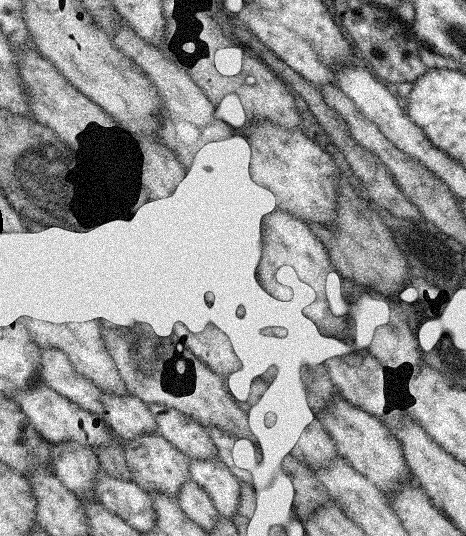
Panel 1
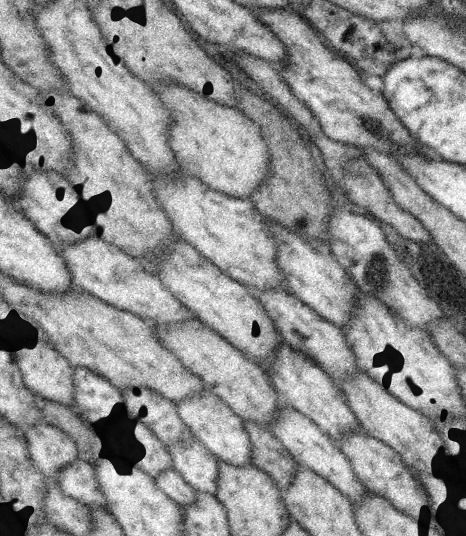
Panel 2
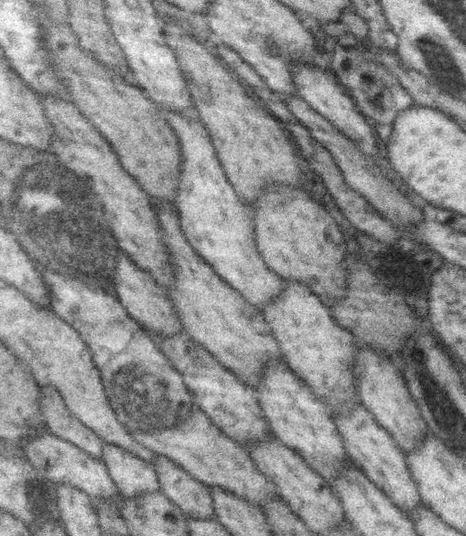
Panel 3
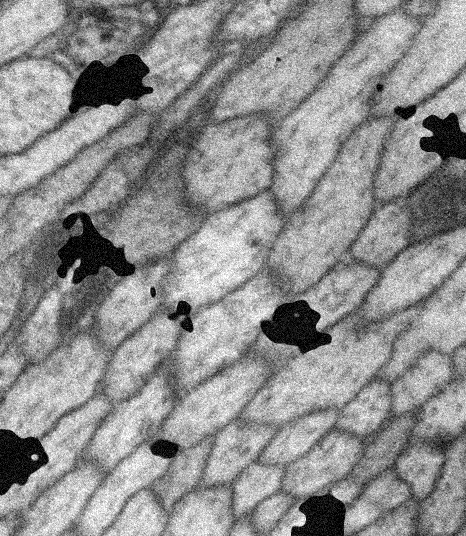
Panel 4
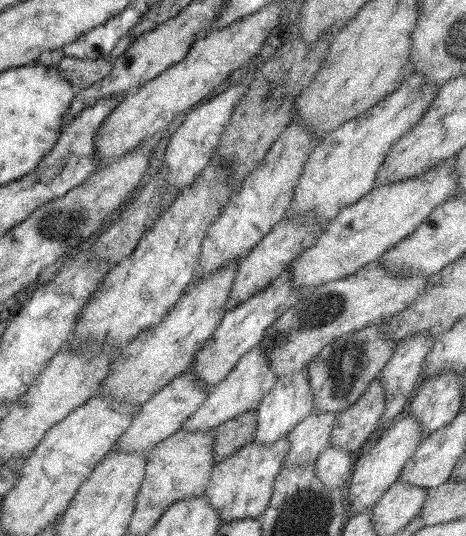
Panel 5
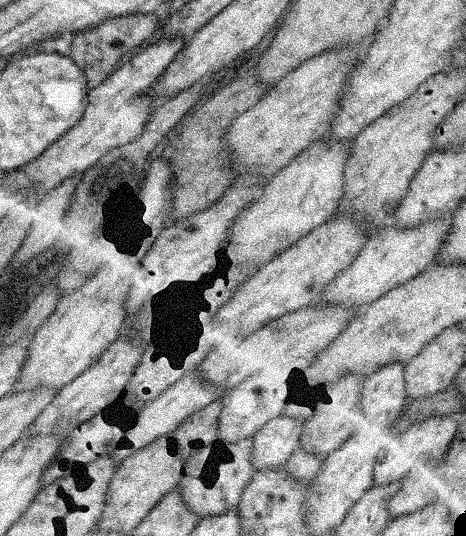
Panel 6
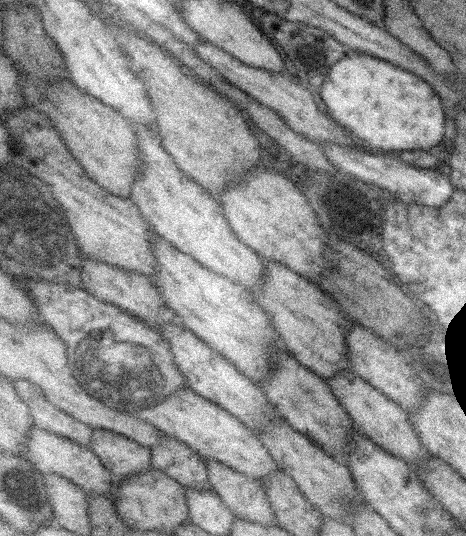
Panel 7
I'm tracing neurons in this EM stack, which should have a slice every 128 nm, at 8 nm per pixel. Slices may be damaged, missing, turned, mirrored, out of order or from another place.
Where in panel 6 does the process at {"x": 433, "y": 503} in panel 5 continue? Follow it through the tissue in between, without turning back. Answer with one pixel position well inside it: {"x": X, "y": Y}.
{"x": 415, "y": 492}

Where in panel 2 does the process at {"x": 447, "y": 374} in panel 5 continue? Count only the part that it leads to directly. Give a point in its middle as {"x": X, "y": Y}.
{"x": 52, "y": 448}

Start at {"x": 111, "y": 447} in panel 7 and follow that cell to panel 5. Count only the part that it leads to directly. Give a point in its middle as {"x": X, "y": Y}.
{"x": 400, "y": 373}

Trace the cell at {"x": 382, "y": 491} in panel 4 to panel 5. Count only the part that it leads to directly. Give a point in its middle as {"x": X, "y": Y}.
{"x": 432, "y": 462}

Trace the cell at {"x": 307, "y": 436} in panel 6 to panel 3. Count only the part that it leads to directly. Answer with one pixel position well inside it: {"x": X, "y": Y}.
{"x": 157, "y": 526}

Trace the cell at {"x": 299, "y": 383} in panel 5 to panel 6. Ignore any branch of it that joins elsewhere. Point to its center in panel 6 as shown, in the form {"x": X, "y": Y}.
{"x": 244, "y": 408}

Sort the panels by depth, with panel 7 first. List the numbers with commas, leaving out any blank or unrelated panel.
7, 3, 1, 4, 2, 6, 5

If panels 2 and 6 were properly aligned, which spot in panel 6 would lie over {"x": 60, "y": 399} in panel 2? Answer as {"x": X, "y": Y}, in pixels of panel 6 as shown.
{"x": 415, "y": 405}

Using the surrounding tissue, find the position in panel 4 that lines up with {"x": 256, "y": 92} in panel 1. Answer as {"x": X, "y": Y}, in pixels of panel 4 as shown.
{"x": 243, "y": 104}

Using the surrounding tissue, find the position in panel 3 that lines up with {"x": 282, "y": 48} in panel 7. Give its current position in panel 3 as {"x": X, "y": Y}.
{"x": 346, "y": 92}

